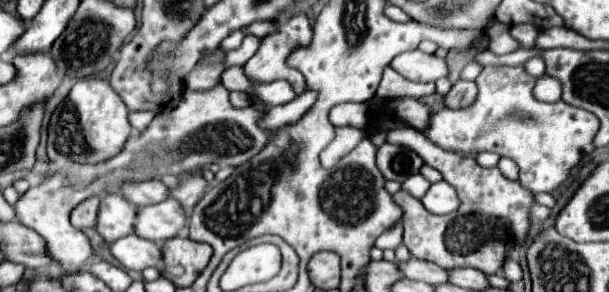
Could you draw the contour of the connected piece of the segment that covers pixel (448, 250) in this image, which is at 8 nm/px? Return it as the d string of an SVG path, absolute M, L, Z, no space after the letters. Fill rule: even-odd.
M413 127L391 131L387 135L387 141L413 149L424 163L437 169L443 179L455 188L461 201L459 209L451 215L433 215L421 205L419 199L407 195L405 191L393 193L395 203L403 209L403 245L409 249L411 257L431 261L443 269L465 265L487 275L499 273L515 241L525 243L529 235L531 221L523 221L523 215L529 207L529 193L519 185L519 181L509 181L497 167L485 169L477 165L473 157L435 147L435 143L431 143L421 131L415 131ZM507 217L519 217L521 221L507 221Z

